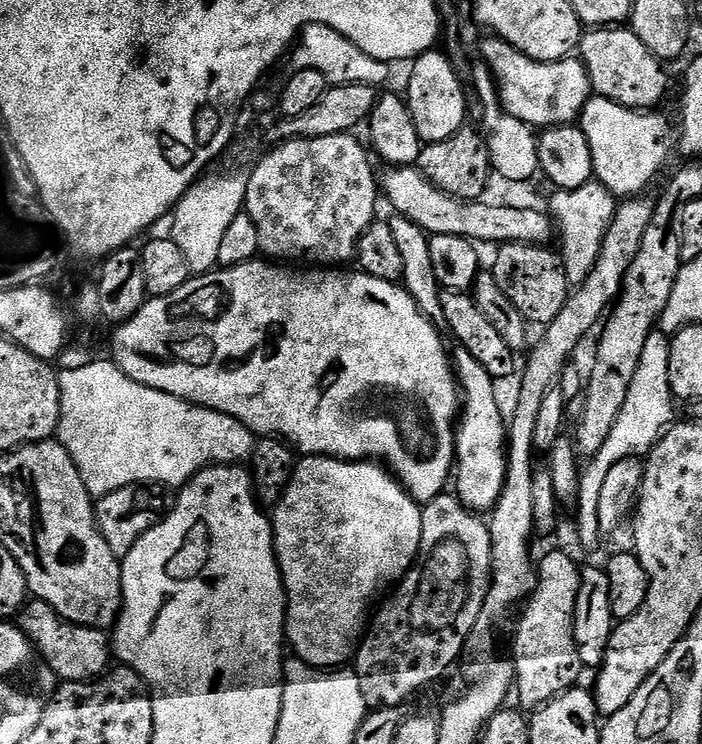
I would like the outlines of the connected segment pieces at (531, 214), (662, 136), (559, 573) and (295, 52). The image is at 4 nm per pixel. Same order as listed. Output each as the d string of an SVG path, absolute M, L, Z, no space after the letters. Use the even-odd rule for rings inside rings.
M419 167L411 168L393 168L387 169L388 173L382 176L382 196L392 203L392 212L410 218L422 229L422 231L432 236L441 236L450 234L451 236L464 236L473 242L479 242L481 245L493 244L499 246L502 244L540 244L548 242L548 239L554 236L554 224L547 211L539 212L536 208L507 208L506 205L484 204L483 199L479 200L459 200L442 190L435 188L432 183L420 172Z
M603 98L589 99L578 121L583 128L586 138L590 142L592 161L594 162L594 176L597 181L605 184L617 198L635 198L647 193L652 179L664 168L664 163L672 156L672 128L664 116L656 116L655 111L640 111L615 104L613 100Z
M548 552L541 560L539 557L536 587L516 628L514 692L517 697L520 695L525 709L543 708L579 681L576 679L582 673L582 665L578 658L578 646L574 642L574 610L578 602L580 570L581 565L575 564L564 552Z
M308 24L301 29L297 42L289 53L289 58L285 71L287 77L300 73L302 70L316 70L327 78L329 85L364 84L378 88L392 76L393 65L389 61L370 58L349 39L324 24Z

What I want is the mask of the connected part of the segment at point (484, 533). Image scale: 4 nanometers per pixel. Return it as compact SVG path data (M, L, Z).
M441 494L433 500L427 501L422 508L422 542L420 543L420 553L416 556L416 563L404 575L403 580L395 585L394 591L391 593L393 596L381 606L380 613L378 613L378 608L374 616L374 623L367 629L366 635L361 640L354 657L354 671L358 678L358 686L362 690L362 698L366 698L369 709L400 708L404 706L404 703L415 692L420 692L423 688L430 687L439 676L447 674L448 667L460 655L465 655L468 635L472 633L478 618L482 614L482 606L486 602L486 594L490 585L492 585L492 543L490 542L490 530L487 523L477 513L473 512L471 508L466 508L460 501L460 497L455 494Z

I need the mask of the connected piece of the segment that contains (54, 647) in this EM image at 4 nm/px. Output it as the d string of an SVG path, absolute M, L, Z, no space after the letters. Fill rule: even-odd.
M32 598L25 603L18 613L18 626L28 635L28 641L38 656L48 663L48 668L57 676L57 681L87 684L105 675L113 663L114 653L109 633L105 629L70 622L41 600Z

